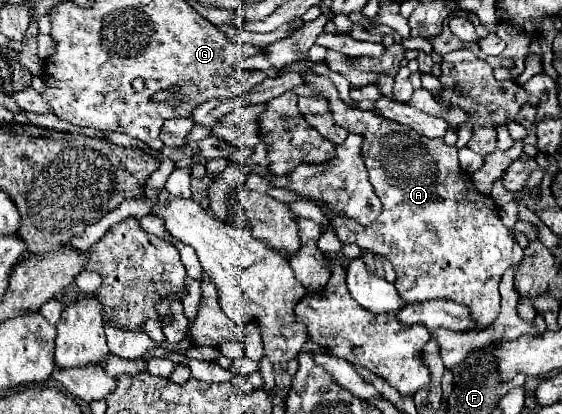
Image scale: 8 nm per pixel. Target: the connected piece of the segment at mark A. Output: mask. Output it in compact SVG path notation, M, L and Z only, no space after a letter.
M312 71L302 73L302 77L330 101L330 109L338 125L344 125L350 133L364 135L364 163L370 175L370 183L382 201L380 219L368 227L362 227L342 213L332 217L330 225L336 237L340 237L342 243L354 243L360 249L370 249L376 255L386 255L396 271L394 287L406 303L446 297L468 307L472 317L476 317L476 325L480 325L480 331L490 327L500 313L498 283L502 279L502 273L510 265L518 263L524 257L524 251L500 221L494 199L490 195L478 193L474 183L468 181L472 177L458 165L458 147L446 145L444 139L420 137L420 133L412 133L412 129L404 129L404 125L388 121L386 117L380 117L372 111L350 109L340 99L336 87L328 77L318 77Z

